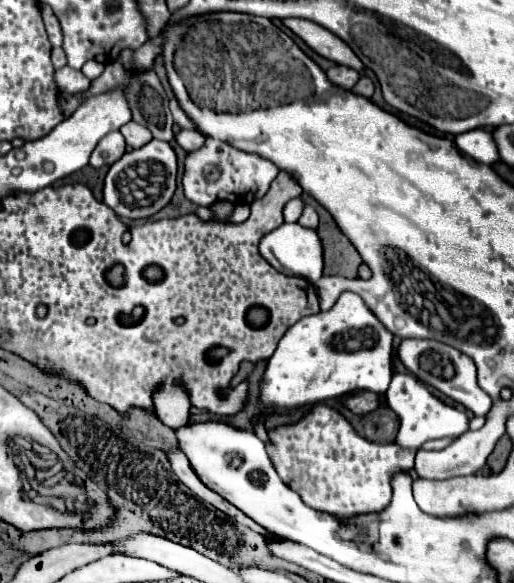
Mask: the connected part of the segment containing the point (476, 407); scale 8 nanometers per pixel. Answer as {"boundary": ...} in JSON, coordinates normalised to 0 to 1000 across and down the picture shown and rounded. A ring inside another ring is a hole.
{"boundary":[[[786,580],[774,593],[774,611],[778,617],[786,621],[786,628],[809,645],[817,648],[821,655],[837,659],[837,662],[848,662],[856,666],[860,662],[860,672],[868,679],[875,679],[879,686],[891,686],[895,693],[903,693],[914,707],[922,707],[922,714],[934,714],[934,710],[946,710],[953,700],[957,700],[957,683],[930,666],[930,655],[926,655],[926,628],[922,621],[891,604],[887,597],[879,593],[868,593],[860,587],[848,587],[848,583],[809,583],[809,580]]]}

